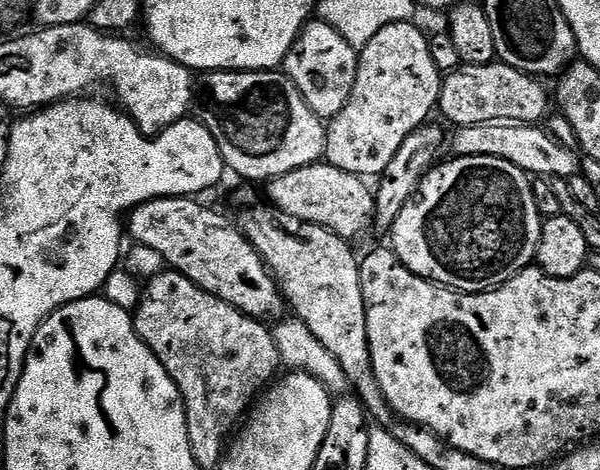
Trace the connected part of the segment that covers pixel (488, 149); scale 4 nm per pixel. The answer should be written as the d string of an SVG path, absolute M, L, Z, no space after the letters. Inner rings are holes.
M500 121L498 123L482 123L481 125L469 125L468 127L458 128L454 132L455 136L450 136L449 147L451 147L456 156L464 155L465 157L501 157L517 169L527 172L531 177L542 177L545 180L552 179L572 179L575 175L580 174L581 159L572 148L561 145L551 136L550 130L544 129L539 125L530 123L513 123L510 121Z

